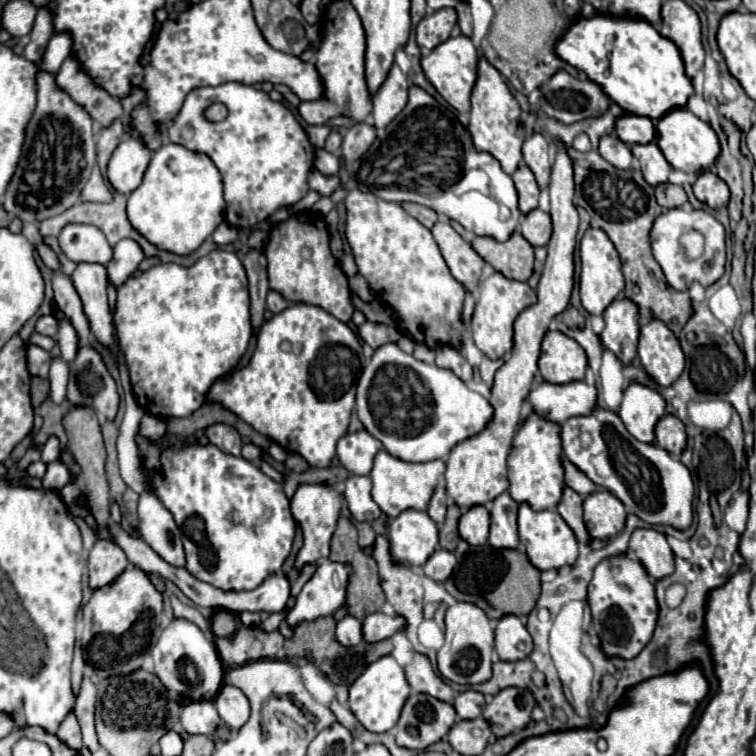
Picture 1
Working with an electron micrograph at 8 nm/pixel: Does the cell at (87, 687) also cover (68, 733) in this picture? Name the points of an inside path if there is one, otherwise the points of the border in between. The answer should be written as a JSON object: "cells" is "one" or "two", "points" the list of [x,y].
{"cells":"two","points":[[73,713],[76,715],[78,724],[80,725],[81,735],[83,738],[83,746]]}

